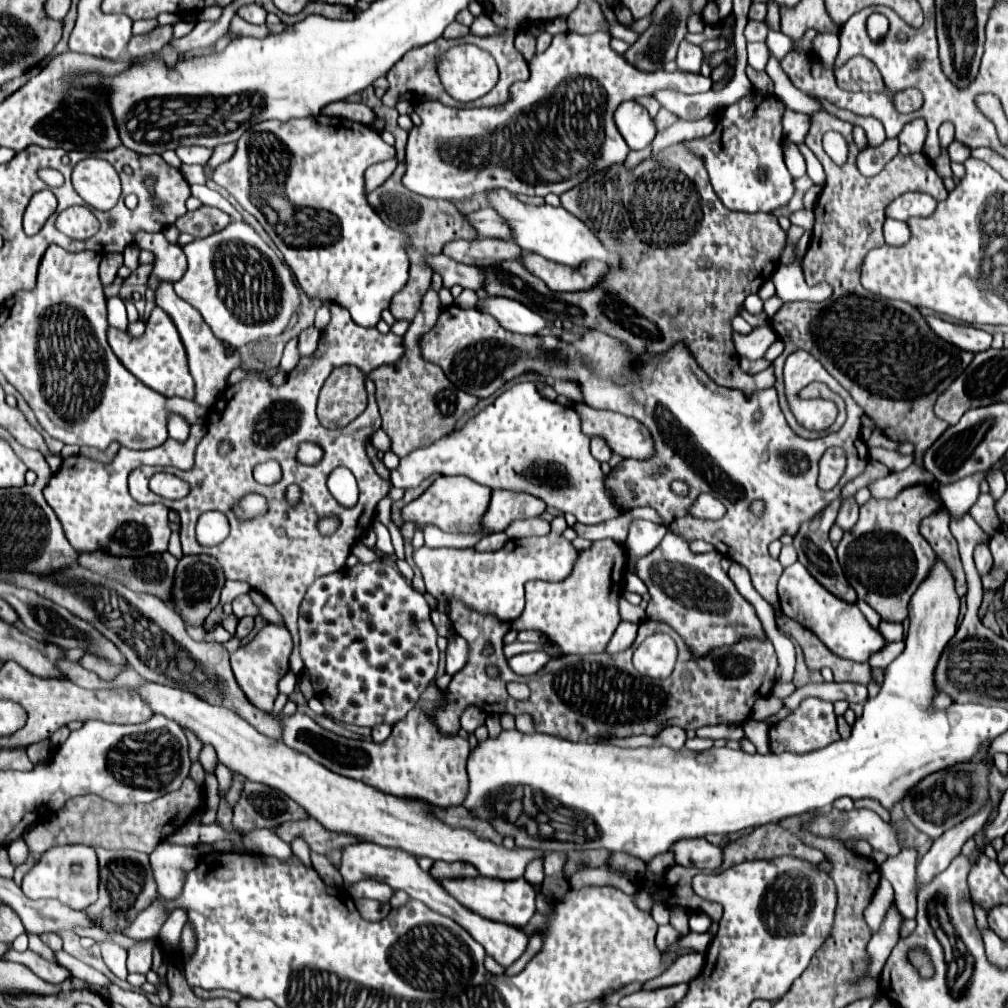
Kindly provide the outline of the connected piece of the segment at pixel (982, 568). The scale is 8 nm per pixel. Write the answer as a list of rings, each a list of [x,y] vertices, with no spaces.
[[[980,543],[980,545],[974,549],[974,561],[976,561],[978,573],[990,573],[992,555],[990,555],[990,549],[988,549],[988,543]]]

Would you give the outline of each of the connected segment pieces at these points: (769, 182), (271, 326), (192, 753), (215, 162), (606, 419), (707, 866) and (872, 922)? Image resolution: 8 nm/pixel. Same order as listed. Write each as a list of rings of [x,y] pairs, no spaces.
[[[748,93],[740,101],[728,105],[718,113],[716,119],[716,129],[708,137],[700,139],[690,139],[682,141],[682,145],[700,157],[706,165],[710,183],[718,195],[718,199],[732,211],[746,211],[746,213],[756,213],[756,211],[768,211],[772,213],[774,209],[786,205],[790,197],[794,195],[794,183],[792,175],[788,173],[784,165],[784,141],[782,141],[782,115],[786,111],[786,105],[776,97],[776,95],[760,95],[760,93]]]
[[[230,223],[224,231],[214,233],[206,239],[196,239],[184,245],[182,249],[188,259],[188,269],[184,277],[174,283],[174,291],[178,297],[182,297],[194,309],[200,311],[212,333],[226,345],[238,349],[248,341],[260,337],[276,337],[286,329],[292,313],[298,311],[300,291],[294,283],[290,267],[276,257],[276,253],[262,241],[262,237],[248,223]]]
[[[188,730],[184,731],[186,731],[185,734],[188,739],[189,756],[192,761],[198,761],[199,753],[203,747],[203,743],[200,740],[197,740],[198,738],[192,732],[189,732]]]
[[[228,143],[228,145],[220,145],[220,147],[212,149],[212,157],[208,159],[208,165],[218,167],[220,163],[228,161],[228,159],[234,155],[234,149],[236,149],[236,145],[232,145],[232,143]]]
[[[576,403],[574,409],[580,413],[582,429],[588,437],[600,437],[620,457],[634,457],[634,459],[648,459],[654,455],[654,443],[636,419],[588,407],[586,403]]]
[[[698,837],[676,841],[676,845],[672,845],[672,855],[674,855],[676,865],[696,867],[702,871],[718,869],[722,861],[722,849]]]
[[[882,879],[878,889],[876,889],[876,895],[874,895],[872,903],[864,911],[866,923],[870,925],[870,929],[874,933],[878,931],[878,927],[880,927],[880,923],[882,923],[882,919],[884,919],[884,915],[886,915],[886,911],[888,911],[892,901],[894,901],[894,889],[892,889],[892,885],[886,879]]]

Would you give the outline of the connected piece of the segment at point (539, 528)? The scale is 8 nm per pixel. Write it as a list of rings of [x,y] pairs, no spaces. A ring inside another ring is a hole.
[[[532,517],[532,519],[520,519],[508,525],[504,531],[510,539],[520,539],[529,536],[544,536],[550,532],[550,523],[542,517]]]

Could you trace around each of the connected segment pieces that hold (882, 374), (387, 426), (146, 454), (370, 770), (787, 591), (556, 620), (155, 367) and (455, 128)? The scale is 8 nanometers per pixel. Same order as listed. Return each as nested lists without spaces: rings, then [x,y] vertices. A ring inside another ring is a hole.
[[[826,111],[812,115],[812,127],[810,127],[810,133],[806,137],[806,145],[822,163],[824,173],[826,173],[826,185],[822,187],[822,193],[820,193],[816,207],[814,207],[816,223],[814,223],[810,247],[802,259],[802,271],[804,271],[808,285],[816,285],[820,281],[826,281],[834,287],[834,295],[832,295],[832,299],[828,299],[824,303],[812,303],[812,301],[784,303],[782,309],[770,319],[774,333],[786,345],[784,353],[774,361],[774,365],[776,365],[776,385],[774,387],[778,389],[778,395],[780,395],[780,407],[784,411],[788,423],[794,427],[794,415],[790,411],[790,405],[788,405],[788,399],[784,393],[782,369],[784,369],[784,361],[786,361],[788,353],[804,349],[810,355],[814,355],[826,367],[826,371],[854,397],[854,401],[882,429],[882,433],[888,439],[898,441],[898,443],[912,443],[914,445],[914,463],[922,465],[922,457],[924,457],[926,449],[948,427],[946,421],[934,419],[934,411],[932,411],[934,401],[970,365],[974,355],[968,351],[964,353],[962,349],[948,345],[940,337],[936,337],[916,307],[912,307],[904,301],[884,299],[884,297],[878,297],[878,295],[866,291],[860,285],[858,277],[860,277],[860,265],[863,264],[866,253],[874,247],[881,247],[885,244],[884,235],[882,235],[882,225],[886,219],[884,211],[892,203],[892,199],[896,199],[908,191],[926,191],[936,201],[944,201],[948,191],[946,191],[942,179],[938,177],[938,173],[934,171],[932,161],[926,159],[926,155],[922,155],[922,153],[914,153],[914,155],[900,155],[898,153],[894,159],[890,159],[886,163],[886,167],[878,175],[862,177],[860,171],[856,169],[858,149],[852,141],[852,123],[846,123],[846,121],[826,113]],[[826,131],[838,131],[844,135],[844,139],[848,143],[848,161],[844,165],[836,165],[826,155],[826,151],[822,149],[822,137]]]
[[[428,289],[422,297],[422,309],[418,311],[410,329],[404,335],[404,357],[394,365],[378,367],[370,373],[370,379],[376,383],[376,401],[382,415],[382,429],[392,439],[392,451],[398,457],[404,457],[418,447],[432,445],[440,437],[448,435],[454,429],[456,421],[478,403],[476,397],[464,391],[460,391],[458,395],[458,389],[448,381],[442,369],[438,365],[424,361],[420,357],[420,351],[416,349],[416,341],[422,333],[434,327],[440,311],[442,307],[440,299],[436,297],[436,291]]]
[[[191,425],[188,441],[178,443],[168,439],[164,445],[146,451],[120,447],[112,463],[100,463],[84,455],[64,457],[60,469],[44,487],[44,499],[54,509],[62,523],[64,535],[78,553],[106,551],[116,557],[142,557],[164,553],[168,549],[170,525],[166,505],[140,505],[128,493],[128,473],[140,465],[160,465],[176,469],[192,469],[194,451],[206,433],[204,425]]]
[[[435,680],[429,684],[424,695],[428,697],[420,697],[416,709],[410,709],[408,715],[392,727],[392,735],[384,743],[340,737],[322,729],[314,719],[302,713],[282,719],[282,741],[334,773],[364,781],[382,793],[392,793],[396,797],[418,797],[438,807],[462,805],[468,793],[466,759],[470,753],[470,743],[458,735],[444,735],[440,729],[436,729],[434,711],[442,709],[446,701]]]
[[[794,563],[784,569],[778,581],[778,595],[780,595],[782,613],[798,621],[804,629],[812,631],[838,657],[850,661],[868,661],[870,655],[882,651],[882,647],[886,645],[880,631],[866,621],[866,617],[860,613],[860,609],[854,603],[846,603],[834,597],[820,583],[816,583],[814,577],[800,563]]]
[[[596,541],[592,543],[592,547],[580,551],[580,557],[576,559],[576,565],[572,569],[572,573],[558,582],[545,582],[541,580],[528,581],[526,583],[526,609],[522,613],[520,619],[516,619],[512,623],[514,629],[522,631],[522,629],[536,629],[542,635],[548,637],[550,643],[558,645],[562,649],[562,653],[602,653],[606,643],[610,641],[612,633],[616,631],[616,627],[620,625],[622,617],[618,613],[618,603],[620,603],[620,595],[622,595],[622,573],[628,565],[626,559],[626,549],[624,545],[616,545],[616,541]]]
[[[162,309],[152,311],[150,321],[148,321],[148,329],[140,339],[134,339],[130,335],[122,335],[110,327],[108,343],[114,351],[114,355],[122,361],[122,365],[134,377],[138,377],[144,385],[148,385],[150,389],[162,393],[164,397],[184,397],[184,399],[194,397],[194,379],[188,371],[184,345],[178,337],[178,331],[176,331],[172,319]]]
[[[596,31],[592,35],[562,33],[554,35],[550,47],[542,55],[534,55],[530,61],[528,81],[514,83],[510,87],[510,99],[496,107],[446,107],[440,101],[424,101],[416,105],[416,113],[422,123],[410,129],[406,143],[406,173],[404,187],[432,199],[464,201],[474,193],[484,193],[486,189],[504,187],[512,193],[524,195],[562,195],[574,185],[582,183],[596,169],[602,171],[614,163],[622,163],[630,149],[622,135],[618,133],[612,115],[622,101],[638,99],[642,95],[652,95],[658,89],[672,89],[682,93],[702,93],[712,87],[712,79],[700,73],[684,71],[656,71],[644,73],[628,65],[628,61],[612,51],[610,33]],[[450,149],[464,149],[464,165],[456,165],[450,157]]]

